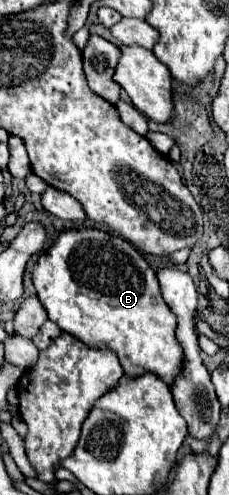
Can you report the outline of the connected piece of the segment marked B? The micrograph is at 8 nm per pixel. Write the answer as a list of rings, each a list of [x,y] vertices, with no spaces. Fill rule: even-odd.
[[[98,229],[62,231],[54,245],[38,259],[32,275],[38,299],[44,305],[48,319],[54,321],[62,331],[84,341],[88,347],[112,349],[118,355],[128,379],[138,379],[144,373],[154,373],[166,385],[176,381],[184,365],[184,353],[180,341],[176,339],[176,315],[172,315],[160,295],[160,283],[154,269],[126,239],[108,235]]]

